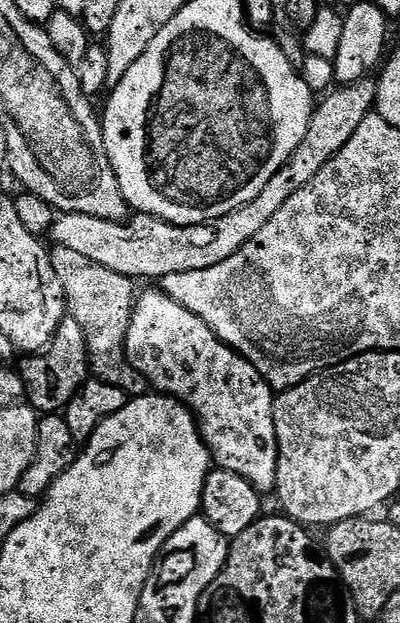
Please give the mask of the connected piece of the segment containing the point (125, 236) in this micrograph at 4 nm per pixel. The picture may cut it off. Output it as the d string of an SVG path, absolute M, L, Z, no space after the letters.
M365 77L356 83L337 86L321 99L324 100L315 104L306 137L302 137L298 149L294 149L282 169L278 169L278 173L266 181L262 193L258 193L254 201L213 219L211 223L185 227L139 213L119 223L102 217L90 217L86 213L66 211L56 216L50 232L51 242L57 247L75 249L77 253L90 257L90 261L98 261L98 265L106 265L106 269L114 269L114 273L122 273L133 281L162 281L170 273L194 273L222 265L222 261L234 257L234 253L238 253L238 249L242 249L242 245L246 245L246 241L250 241L250 237L254 237L254 233L258 233L258 229L262 229L262 225L266 225L266 221L270 221L270 217L274 217L274 213L278 213L278 209L282 209L282 205L286 205L294 193L298 193L298 189L310 185L310 181L334 158L342 145L354 137L358 125L362 125L362 121L373 114L376 79Z

